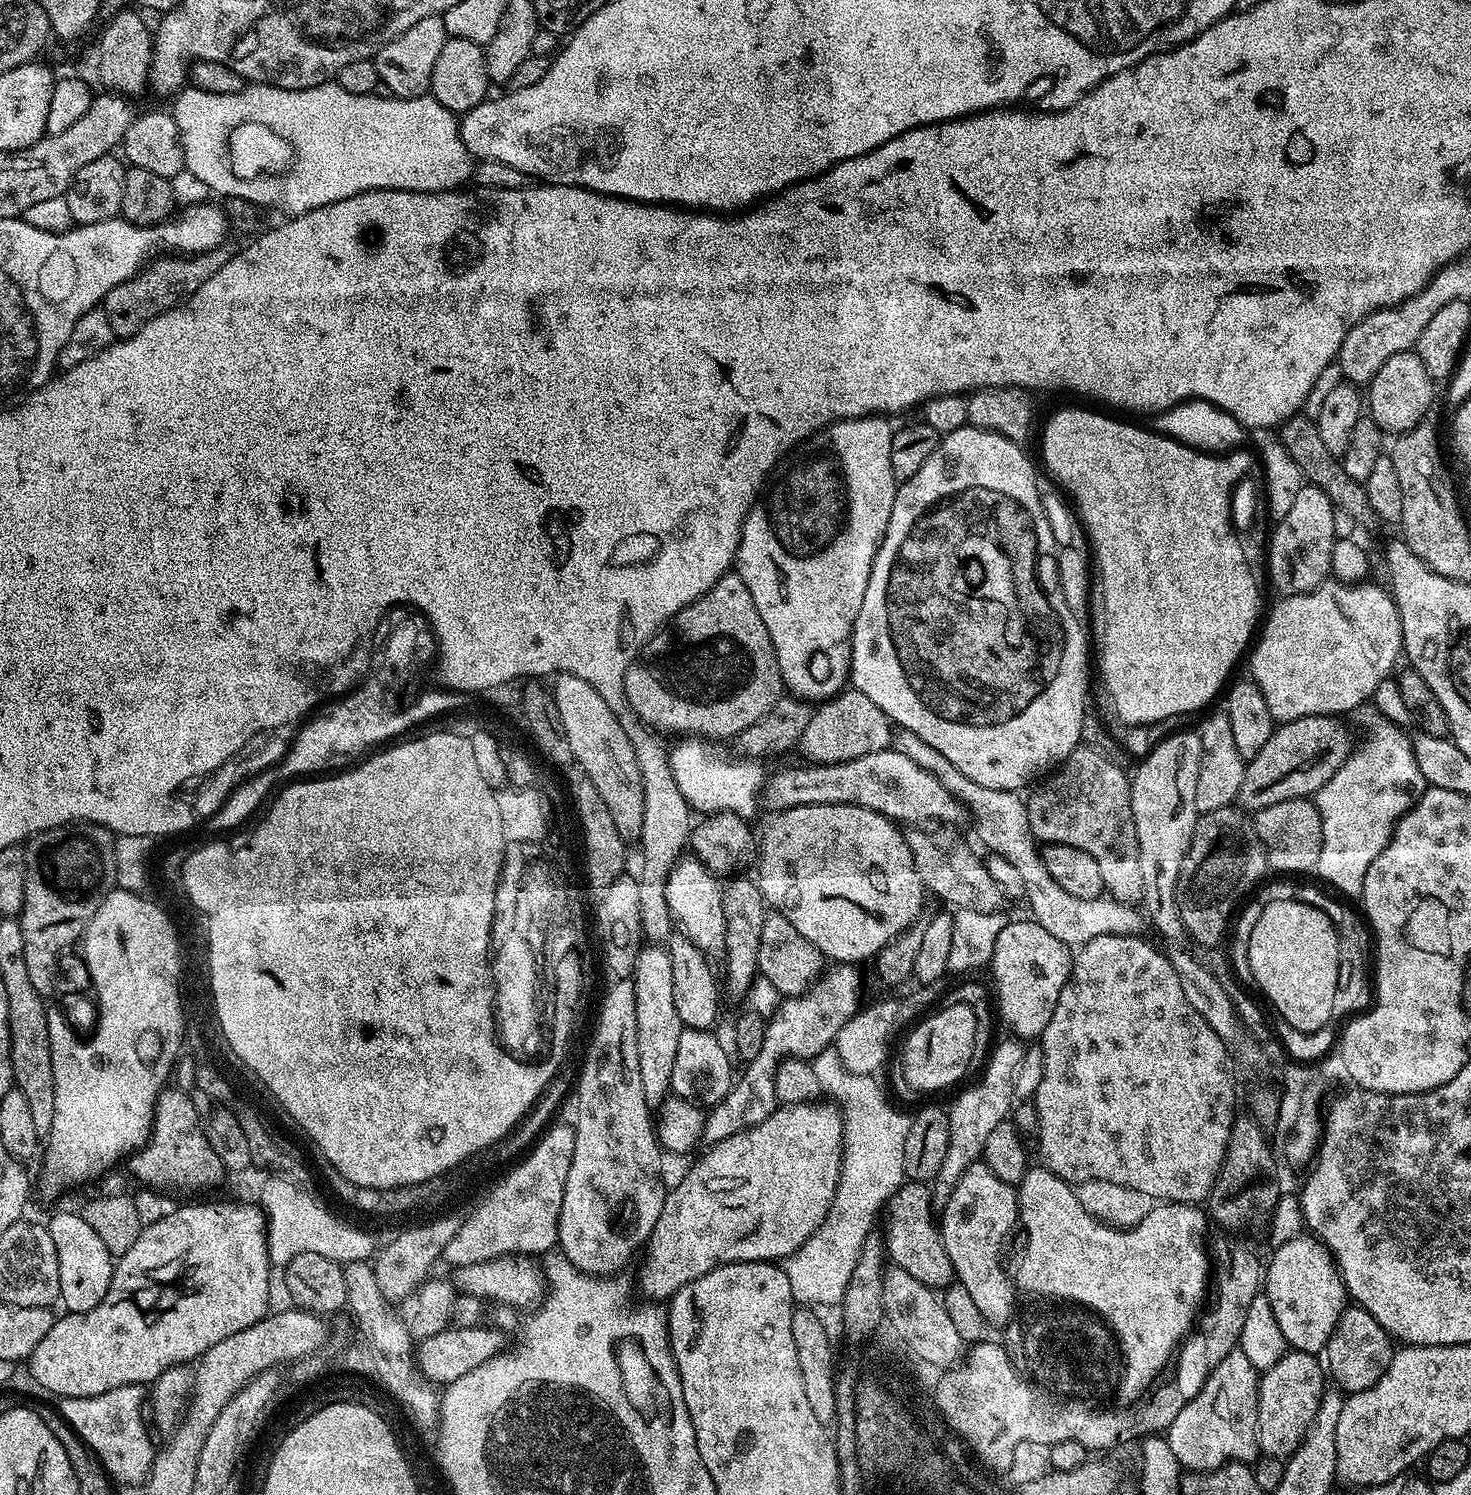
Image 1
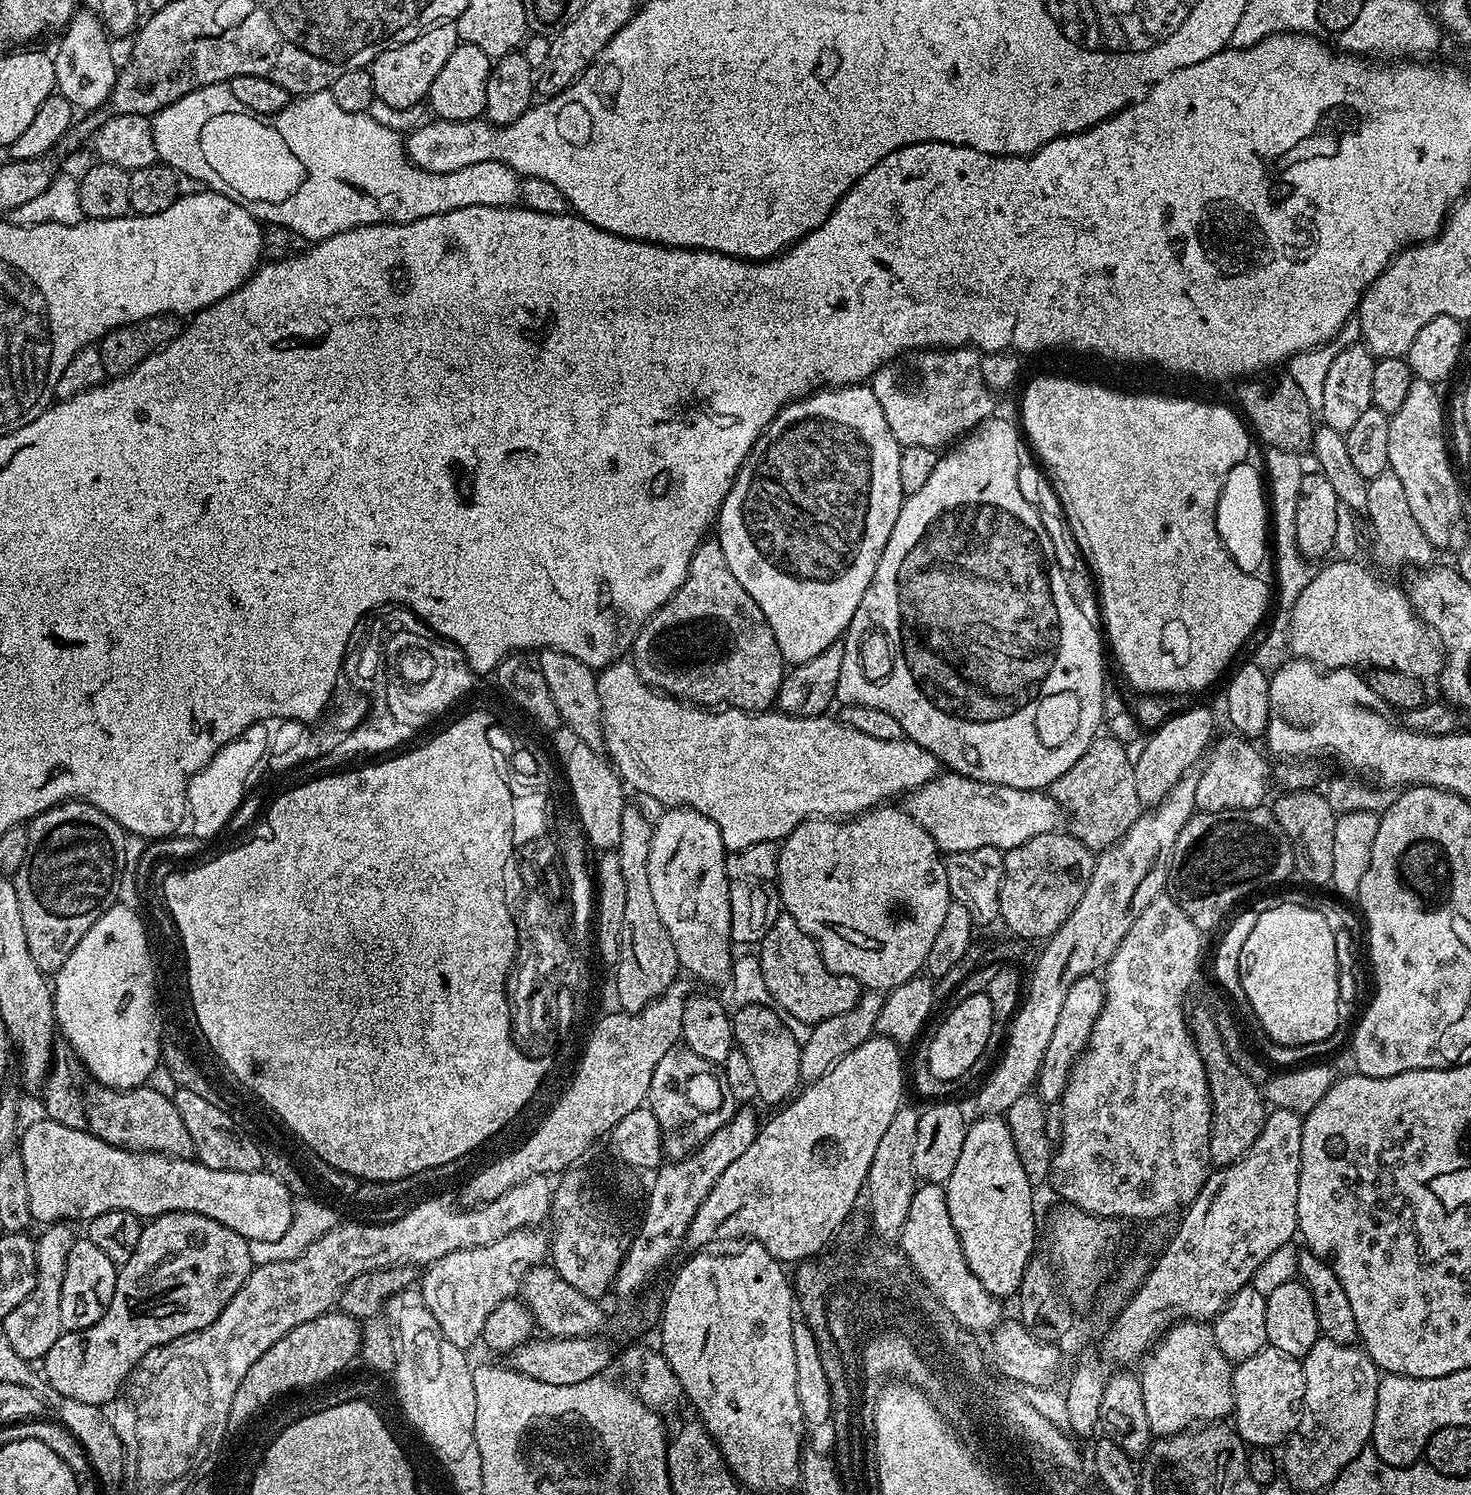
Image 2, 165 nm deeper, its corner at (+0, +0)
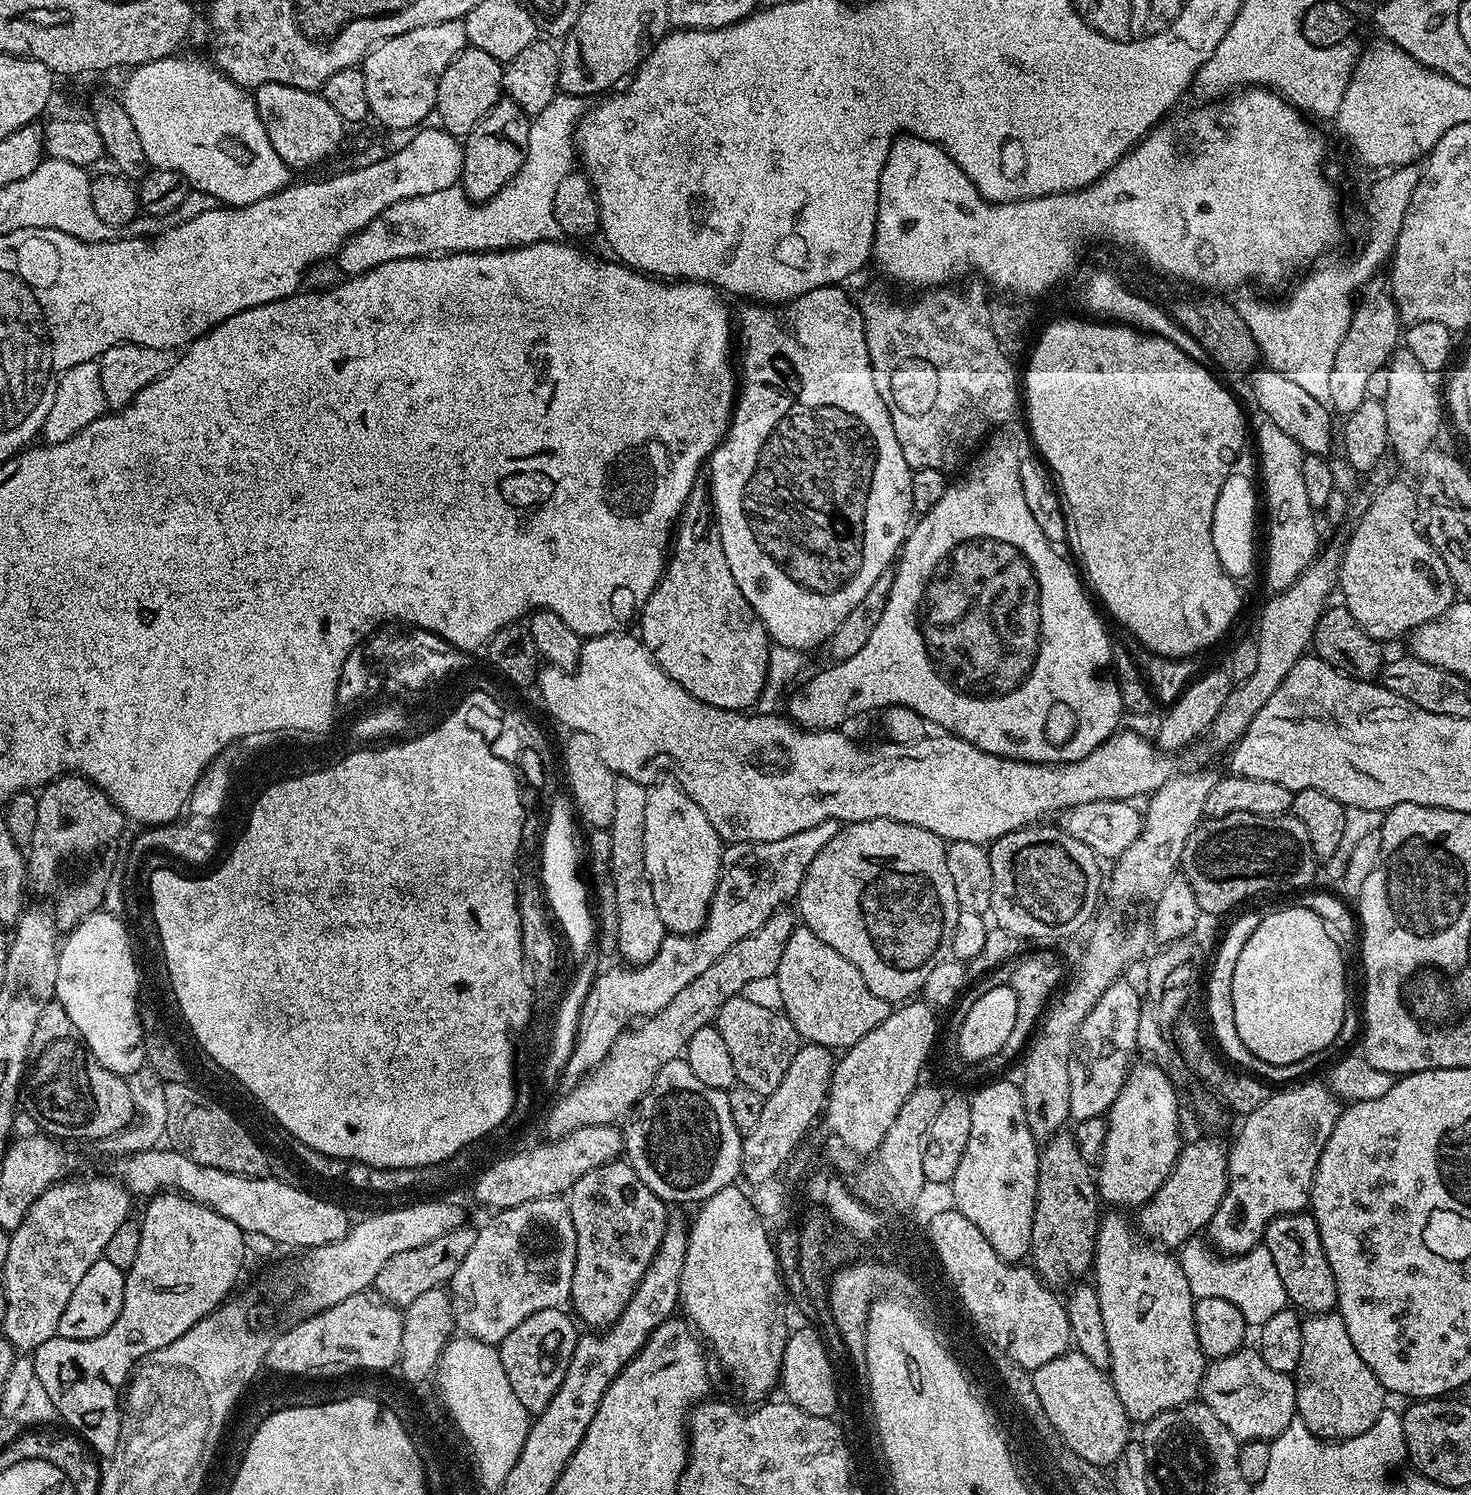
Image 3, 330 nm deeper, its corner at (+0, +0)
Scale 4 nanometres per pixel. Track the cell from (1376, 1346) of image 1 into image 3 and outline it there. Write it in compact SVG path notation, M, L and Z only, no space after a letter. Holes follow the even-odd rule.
M1311 1211L1291 1212L1271 1220L1264 1231L1262 1246L1270 1250L1270 1258L1274 1258L1278 1278L1282 1278L1282 1286L1286 1286L1288 1299L1301 1313L1320 1316L1337 1307L1338 1286L1334 1282L1334 1270L1330 1270L1330 1262L1326 1262L1318 1222Z

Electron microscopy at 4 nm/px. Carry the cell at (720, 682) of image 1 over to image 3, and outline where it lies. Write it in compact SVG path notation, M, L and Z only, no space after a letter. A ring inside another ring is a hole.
M698 482L695 484L686 498L684 508L680 512L680 519L674 529L674 539L670 545L670 555L667 557L664 572L660 575L660 580L656 583L656 588L650 594L650 598L640 609L639 624L640 641L648 647L656 665L671 680L678 682L678 686L682 686L682 690L686 690L694 698L715 708L725 708L731 712L744 712L751 709L763 694L764 684L767 681L768 651L770 649L768 632L764 629L764 624L758 618L756 611L750 606L750 602L746 602L742 590L738 590L738 582L734 582L734 574L730 574L730 562L726 562L726 550L722 550L722 534L716 525L716 510L712 506L712 494L707 483Z

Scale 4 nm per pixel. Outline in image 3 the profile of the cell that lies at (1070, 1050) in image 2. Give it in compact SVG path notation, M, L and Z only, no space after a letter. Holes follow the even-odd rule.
M1121 978L1109 986L1106 994L1098 998L1094 1010L1086 1014L1086 1022L1082 1022L1080 1027L1080 1038L1078 1041L1078 1051L1073 1055L1070 1066L1070 1117L1073 1121L1079 1122L1086 1118L1104 1116L1108 1107L1118 1098L1118 1094L1124 1085L1124 1079L1128 1077L1130 1069L1133 1067L1134 1059L1137 1055L1136 1039L1138 1038L1138 1020L1142 1005L1142 992L1135 988L1128 981L1128 978Z

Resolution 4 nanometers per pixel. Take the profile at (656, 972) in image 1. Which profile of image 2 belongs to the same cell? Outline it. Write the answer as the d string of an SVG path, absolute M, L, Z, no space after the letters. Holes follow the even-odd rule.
M626 806L622 810L622 834L615 852L618 854L618 866L622 866L622 879L626 881L626 914L622 918L620 957L614 972L619 1007L626 1012L643 1010L651 1000L657 1000L682 972L674 944L662 919L658 918L657 905L650 890L648 865L653 825L640 808Z

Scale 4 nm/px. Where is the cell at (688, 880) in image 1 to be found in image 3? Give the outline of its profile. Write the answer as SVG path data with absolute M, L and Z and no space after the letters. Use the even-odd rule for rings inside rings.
M660 780L648 788L645 809L645 837L643 839L643 861L646 862L647 877L654 893L658 914L667 933L692 935L708 919L709 904L714 898L720 881L720 835L710 826L710 820L702 808L672 780Z

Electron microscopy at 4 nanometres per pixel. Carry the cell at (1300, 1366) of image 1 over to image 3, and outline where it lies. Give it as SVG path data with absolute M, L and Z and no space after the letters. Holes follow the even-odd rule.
M1245 1346L1240 1351L1230 1354L1226 1358L1218 1358L1211 1361L1205 1367L1204 1377L1200 1383L1199 1399L1230 1430L1230 1434L1236 1436L1237 1441L1246 1440L1266 1440L1273 1441L1290 1426L1290 1422L1297 1419L1296 1411L1296 1381L1289 1373L1270 1370L1266 1362L1260 1357L1259 1351L1255 1347Z

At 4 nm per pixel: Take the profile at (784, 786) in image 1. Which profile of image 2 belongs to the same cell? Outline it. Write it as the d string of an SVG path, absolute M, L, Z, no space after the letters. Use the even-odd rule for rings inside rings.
M951 770L938 774L930 782L926 782L921 788L907 793L902 807L904 811L934 838L934 842L940 847L941 853L961 852L962 850L978 850L978 846L994 846L1001 850L1007 850L1014 846L1022 846L1022 842L1030 842L1038 834L1057 831L1061 827L1060 816L1062 809L1052 795L1044 790L1022 790L1014 786L1002 786L975 780L969 776L961 776L959 772Z

